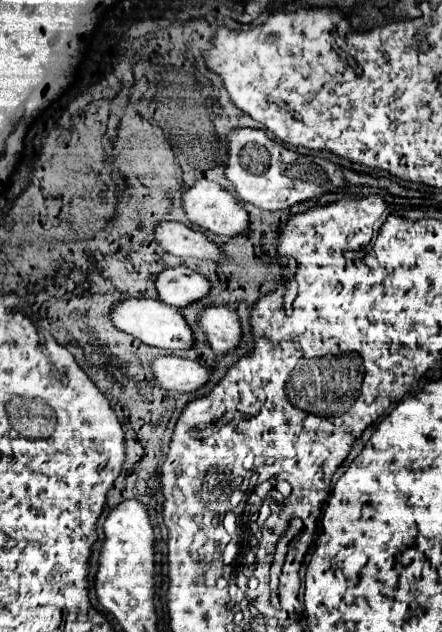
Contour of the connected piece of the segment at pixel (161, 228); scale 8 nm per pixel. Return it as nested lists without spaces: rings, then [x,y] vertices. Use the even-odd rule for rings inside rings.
[[[157,222],[153,228],[153,242],[179,258],[219,258],[219,248],[211,240],[179,222]]]

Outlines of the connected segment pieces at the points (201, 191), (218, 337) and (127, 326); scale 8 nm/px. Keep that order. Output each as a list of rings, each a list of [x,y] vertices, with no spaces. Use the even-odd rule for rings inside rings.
[[[197,180],[183,192],[183,210],[193,224],[219,236],[235,236],[247,224],[247,212],[239,202],[209,180]]]
[[[223,304],[205,306],[199,312],[197,326],[205,334],[207,342],[211,344],[213,352],[223,354],[235,348],[241,340],[241,328],[237,316]]]
[[[149,298],[121,300],[111,308],[111,322],[117,330],[121,330],[149,346],[159,346],[159,348],[167,348],[167,350],[185,350],[185,348],[193,346],[191,330],[187,328],[183,316],[173,306],[167,306],[161,300],[149,300]]]

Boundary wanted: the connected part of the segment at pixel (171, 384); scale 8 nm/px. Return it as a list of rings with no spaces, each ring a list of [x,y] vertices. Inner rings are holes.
[[[159,356],[151,360],[151,372],[163,390],[175,392],[195,392],[209,378],[205,366],[181,356]]]

